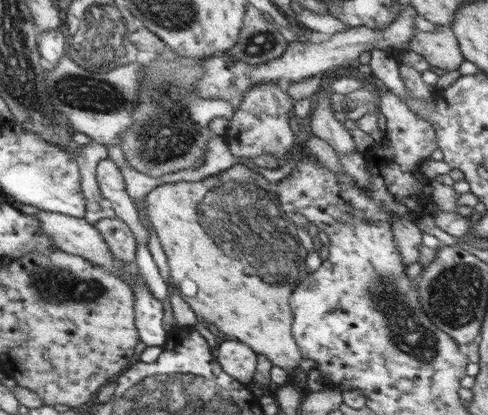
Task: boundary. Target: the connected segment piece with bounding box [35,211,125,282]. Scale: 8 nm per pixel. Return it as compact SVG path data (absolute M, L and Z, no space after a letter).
M40 211L36 215L40 221L39 225L43 233L53 242L54 246L71 255L81 256L95 265L104 267L108 272L120 277L125 282L125 272L119 266L119 259L111 253L111 250L104 242L103 236L97 231L97 228L85 219L66 216L64 214Z

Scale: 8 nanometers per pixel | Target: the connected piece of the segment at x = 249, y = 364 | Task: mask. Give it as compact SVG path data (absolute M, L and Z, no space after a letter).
M228 339L217 345L220 366L239 383L248 384L257 369L257 355L253 348L239 340Z

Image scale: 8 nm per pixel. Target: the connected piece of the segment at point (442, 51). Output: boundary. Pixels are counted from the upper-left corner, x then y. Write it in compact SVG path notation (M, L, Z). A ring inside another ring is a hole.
M436 26L434 32L418 30L407 44L406 51L421 54L432 68L447 72L458 71L465 61L457 38L446 26Z

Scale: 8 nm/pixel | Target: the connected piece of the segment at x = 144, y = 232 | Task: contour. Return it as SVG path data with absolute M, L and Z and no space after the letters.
M110 157L98 161L96 178L104 202L115 210L117 219L132 229L138 243L147 244L148 227L140 222L140 215L138 215L135 204L127 193L125 178L119 166Z

